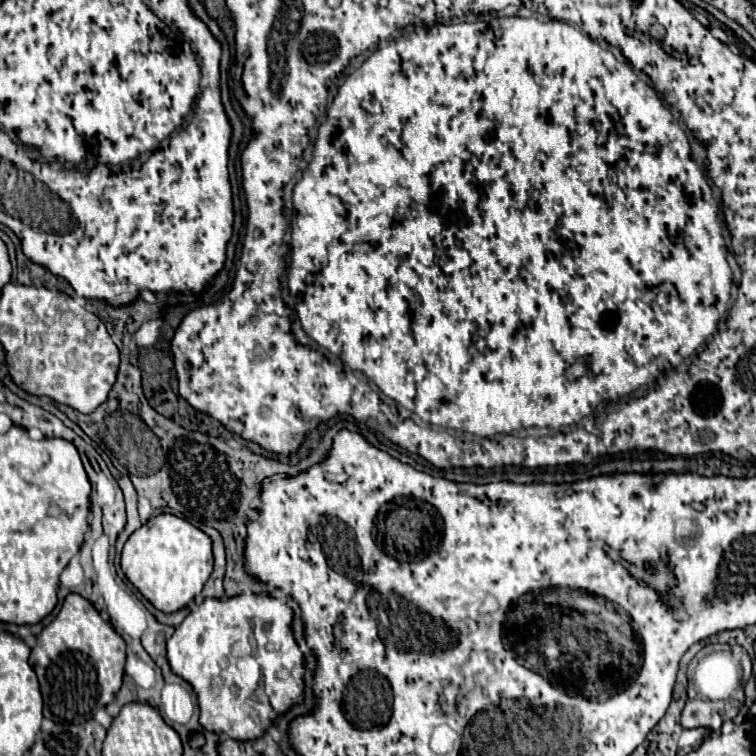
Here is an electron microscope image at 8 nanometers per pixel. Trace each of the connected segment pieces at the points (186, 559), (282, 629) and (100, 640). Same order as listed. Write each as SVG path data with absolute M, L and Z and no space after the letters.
M159 514L143 524L123 546L121 570L127 580L161 612L185 608L213 572L211 540L205 532L175 514Z
M241 594L241 596L235 596L235 598L221 598L221 600L215 600L215 598L207 598L199 604L197 610L193 610L177 628L175 628L175 634L169 638L167 642L167 660L169 660L169 666L171 670L181 676L183 680L187 680L193 688L193 692L197 694L197 702L199 702L199 710L201 710L201 716L199 716L199 722L203 728L209 728L209 732L225 732L227 736L235 738L235 740L255 740L257 736L261 736L271 724L273 720L283 714L287 708L291 708L293 704L301 702L301 696L303 696L303 654L299 650L299 646L295 644L293 640L293 632L291 632L291 620L293 620L293 610L277 600L277 598L269 598L269 596L255 596L255 594Z
M69 594L57 618L37 636L29 664L39 676L45 718L63 726L81 724L115 700L123 680L125 642L89 600Z

